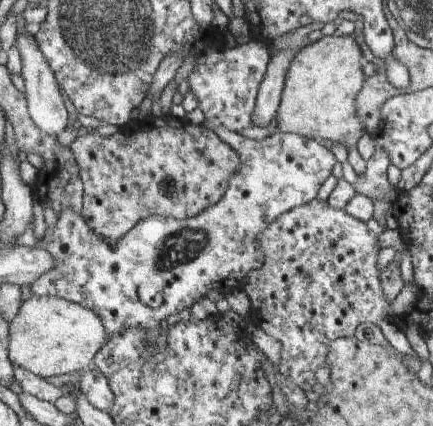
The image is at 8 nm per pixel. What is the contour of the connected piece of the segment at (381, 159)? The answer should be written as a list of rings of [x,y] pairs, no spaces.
[[[376,147],[375,154],[368,160],[366,172],[359,176],[359,181],[356,183],[356,188],[359,194],[367,196],[371,199],[386,198],[395,189],[395,186],[390,184],[388,171],[391,166],[391,154],[383,148]]]

